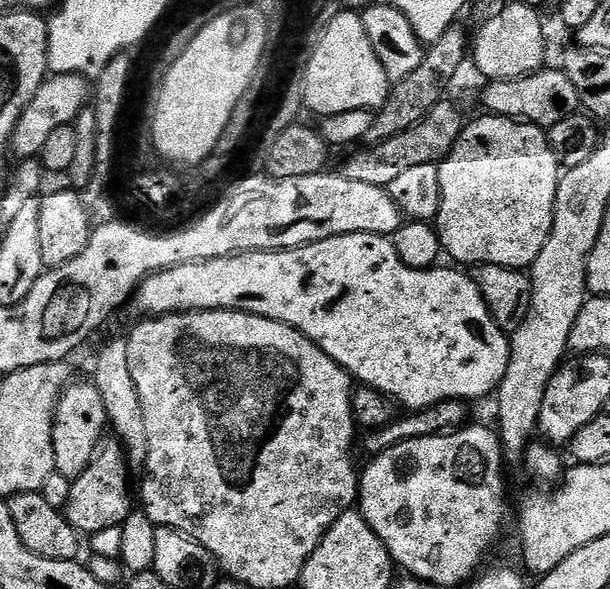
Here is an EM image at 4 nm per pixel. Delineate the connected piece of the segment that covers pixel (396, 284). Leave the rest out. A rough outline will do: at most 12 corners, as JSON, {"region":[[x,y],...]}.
{"region":[[338,234],[150,274],[140,316],[245,310],[408,412],[484,398],[475,281]]}

